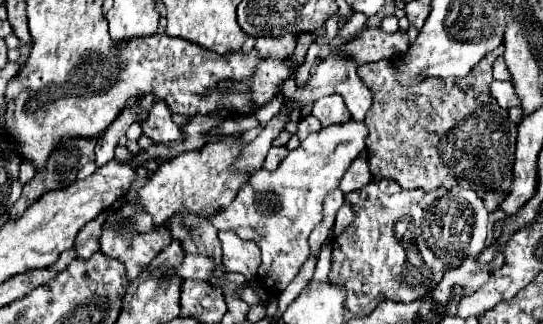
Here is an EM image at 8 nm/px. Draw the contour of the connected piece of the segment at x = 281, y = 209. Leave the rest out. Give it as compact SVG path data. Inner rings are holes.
M353 118L345 124L327 126L317 134L309 134L297 150L289 152L275 172L267 172L265 168L255 172L249 182L241 186L229 208L211 216L217 230L233 230L239 238L249 238L259 244L261 260L265 262L261 282L273 294L283 292L309 258L311 250L307 240L311 230L321 222L323 198L339 186L349 164L365 150L365 138L365 122L355 122ZM259 196L263 196L263 208L257 204Z

